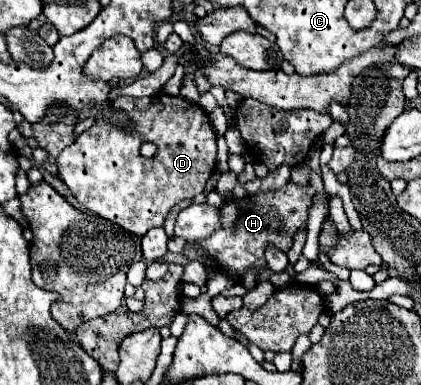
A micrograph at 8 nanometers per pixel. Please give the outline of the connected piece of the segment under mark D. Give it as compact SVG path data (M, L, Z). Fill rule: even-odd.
M166 93L142 99L118 97L118 107L122 107L132 119L130 131L120 127L106 127L106 123L94 123L72 145L68 145L62 155L58 155L56 167L60 179L90 213L142 237L148 229L162 227L168 211L176 203L192 199L204 191L204 185L216 167L216 133L208 113L198 103L186 101L182 97L172 97ZM144 142L152 142L158 147L154 157L146 159L140 155L140 145Z

